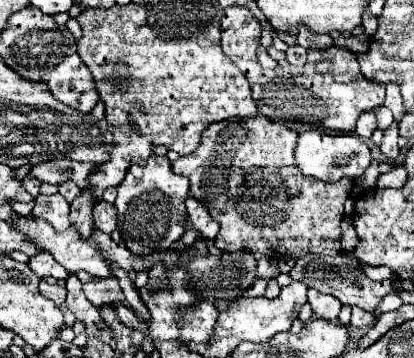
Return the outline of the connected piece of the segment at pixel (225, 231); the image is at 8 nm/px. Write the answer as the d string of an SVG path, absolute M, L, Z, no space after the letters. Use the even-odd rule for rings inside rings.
M266 116L256 118L230 118L228 122L216 122L202 134L202 142L196 152L180 156L172 162L172 172L190 180L190 196L204 202L212 218L220 222L220 232L214 240L222 252L250 250L254 258L282 258L282 256L306 256L326 254L338 256L340 248L340 222L344 216L344 202L352 194L354 182L342 178L340 182L320 182L300 174L294 166L294 146L298 134L282 122Z

